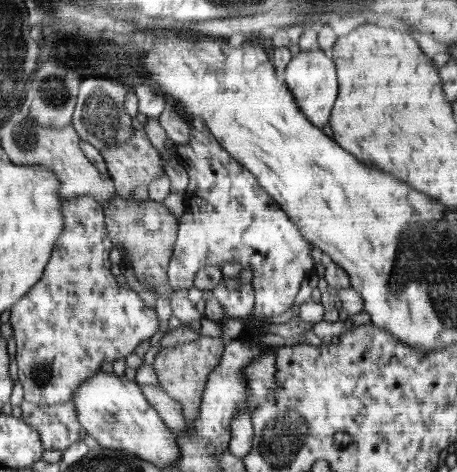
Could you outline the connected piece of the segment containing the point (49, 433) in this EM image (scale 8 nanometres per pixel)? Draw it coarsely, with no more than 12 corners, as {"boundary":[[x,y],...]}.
{"boundary":[[23,400],[21,417],[43,448],[84,441],[76,402],[39,406]]}

